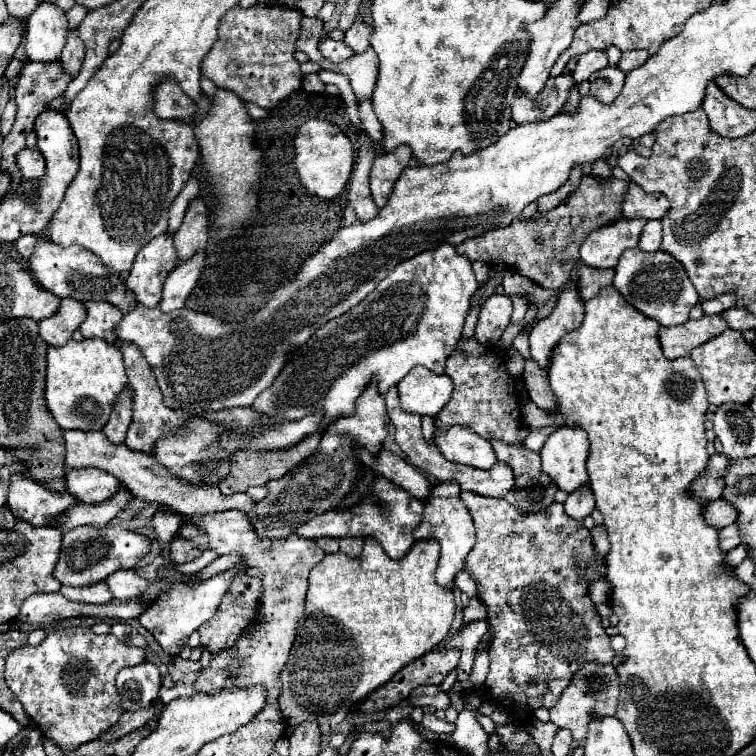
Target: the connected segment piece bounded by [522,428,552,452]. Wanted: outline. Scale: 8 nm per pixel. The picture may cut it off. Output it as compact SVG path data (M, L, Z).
M544 428L544 430L540 430L540 432L530 432L530 434L526 436L526 440L522 442L524 448L526 448L526 450L532 450L532 452L538 452L538 450L542 448L544 440L548 438L550 430L552 430L552 428Z

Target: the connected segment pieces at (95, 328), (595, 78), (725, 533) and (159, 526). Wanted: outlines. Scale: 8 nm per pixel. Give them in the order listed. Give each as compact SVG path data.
M86 302L88 310L86 320L80 326L80 332L84 338L102 338L108 344L116 344L116 328L122 320L122 312L108 304L108 302Z
M606 66L590 76L590 94L604 104L610 104L624 86L624 74L616 66Z
M734 524L732 526L726 526L724 530L720 530L718 536L720 536L720 550L722 552L732 550L732 548L736 548L740 544L740 536L738 536L738 530L736 530Z
M160 506L158 512L156 512L154 518L152 518L152 526L154 526L154 530L156 530L156 538L160 540L160 544L166 546L166 544L170 544L172 534L174 534L174 532L178 530L178 526L180 526L180 514L172 512L172 510L166 508L166 506Z

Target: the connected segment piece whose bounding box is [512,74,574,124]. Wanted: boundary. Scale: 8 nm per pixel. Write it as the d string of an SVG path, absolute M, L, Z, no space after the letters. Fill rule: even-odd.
M560 74L548 78L544 90L534 100L526 98L524 94L518 94L512 102L512 120L516 124L526 124L552 118L554 114L560 112L572 86L574 86L572 74Z

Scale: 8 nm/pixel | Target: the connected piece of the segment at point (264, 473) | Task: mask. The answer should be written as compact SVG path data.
M310 434L304 440L300 440L296 446L292 448L284 448L284 450L240 450L232 454L230 460L230 474L220 480L218 488L222 494L234 494L234 492L246 492L250 486L262 486L272 478L282 478L284 474L288 474L298 462L302 462L304 458L308 458L320 444L322 434Z

